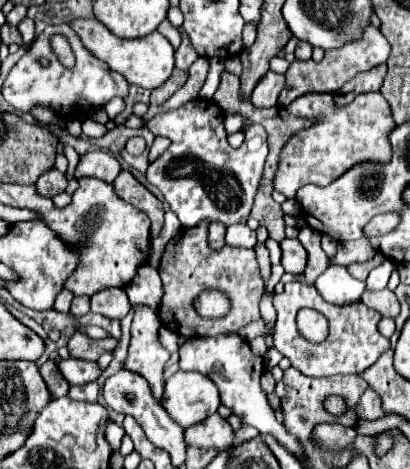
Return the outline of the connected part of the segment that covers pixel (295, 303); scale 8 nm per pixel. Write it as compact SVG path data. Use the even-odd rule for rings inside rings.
M287 283L281 293L275 295L275 309L277 309L277 323L275 323L275 349L283 353L291 365L301 371L303 375L309 377L333 377L333 375L359 375L365 369L369 369L385 349L389 349L389 339L383 337L377 331L377 323L381 321L381 315L375 309L369 309L365 303L355 301L347 305L333 305L327 303L315 285L305 285L305 283ZM301 307L311 307L323 313L329 321L329 337L313 345L305 341L297 333L295 325L295 315Z

